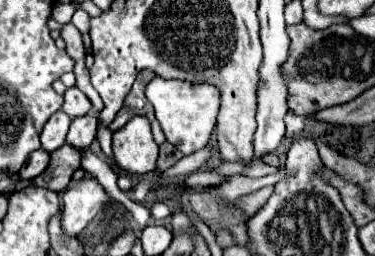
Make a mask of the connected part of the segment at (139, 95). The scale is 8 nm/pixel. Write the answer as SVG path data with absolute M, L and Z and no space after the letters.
M141 70L141 72L137 74L135 84L133 84L131 92L129 92L127 98L125 98L123 108L119 110L119 114L115 116L115 120L113 120L111 126L109 126L111 132L123 128L133 116L147 116L149 122L151 122L151 128L153 128L153 138L155 138L159 144L163 144L163 132L161 132L161 128L159 128L159 124L157 124L157 120L155 120L151 102L145 98L145 86L147 86L147 82L149 82L153 76L155 76L155 72L151 72L151 70Z

